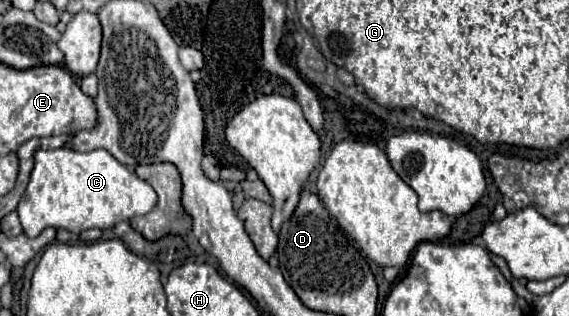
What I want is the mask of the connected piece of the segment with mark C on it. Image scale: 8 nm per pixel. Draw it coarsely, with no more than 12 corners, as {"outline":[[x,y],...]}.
{"outline":[[39,149],[23,233],[83,233],[157,193],[105,149]]}

